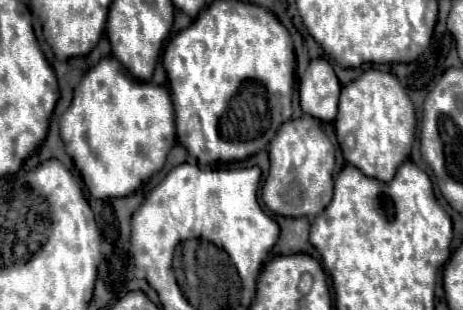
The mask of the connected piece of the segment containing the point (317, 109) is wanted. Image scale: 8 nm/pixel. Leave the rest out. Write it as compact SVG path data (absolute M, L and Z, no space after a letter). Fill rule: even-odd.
M313 59L299 85L303 113L323 123L331 123L337 117L339 91L341 85L331 63L325 59Z

